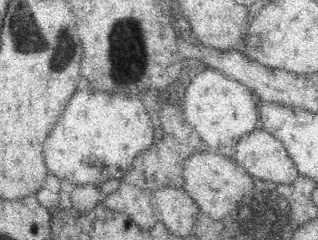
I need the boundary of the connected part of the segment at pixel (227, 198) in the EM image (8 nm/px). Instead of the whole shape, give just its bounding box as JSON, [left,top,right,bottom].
[183,152,254,219]

